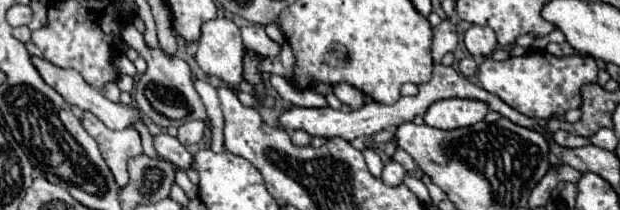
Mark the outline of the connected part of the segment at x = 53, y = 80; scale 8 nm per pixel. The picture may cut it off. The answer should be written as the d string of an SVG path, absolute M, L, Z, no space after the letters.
M32 58L36 70L40 72L40 76L44 78L46 84L50 84L68 104L72 106L78 106L80 110L84 112L92 112L98 120L102 120L108 128L112 130L124 130L128 128L130 124L136 124L136 122L142 122L142 112L134 106L126 106L126 104L120 104L120 102L110 102L100 90L92 88L90 84L86 84L86 80L76 72L76 70L66 70L66 68L58 68L54 64L50 64L48 60L42 60L42 58Z

